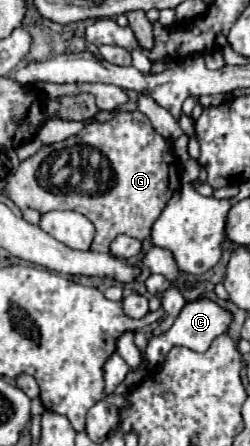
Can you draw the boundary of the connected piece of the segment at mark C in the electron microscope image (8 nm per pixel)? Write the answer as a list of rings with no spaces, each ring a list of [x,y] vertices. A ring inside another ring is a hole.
[[[208,297],[188,301],[188,303],[182,307],[180,315],[176,317],[174,325],[172,325],[168,331],[150,337],[148,347],[146,347],[146,355],[148,355],[148,361],[150,361],[150,369],[156,369],[156,367],[160,365],[160,361],[164,361],[168,349],[172,349],[174,345],[182,345],[182,347],[188,347],[188,349],[196,349],[198,353],[208,351],[210,343],[212,343],[218,335],[222,335],[222,333],[228,331],[232,319],[234,319],[234,315],[232,315],[226,307],[218,305],[216,301],[212,301],[212,299],[208,299]]]

